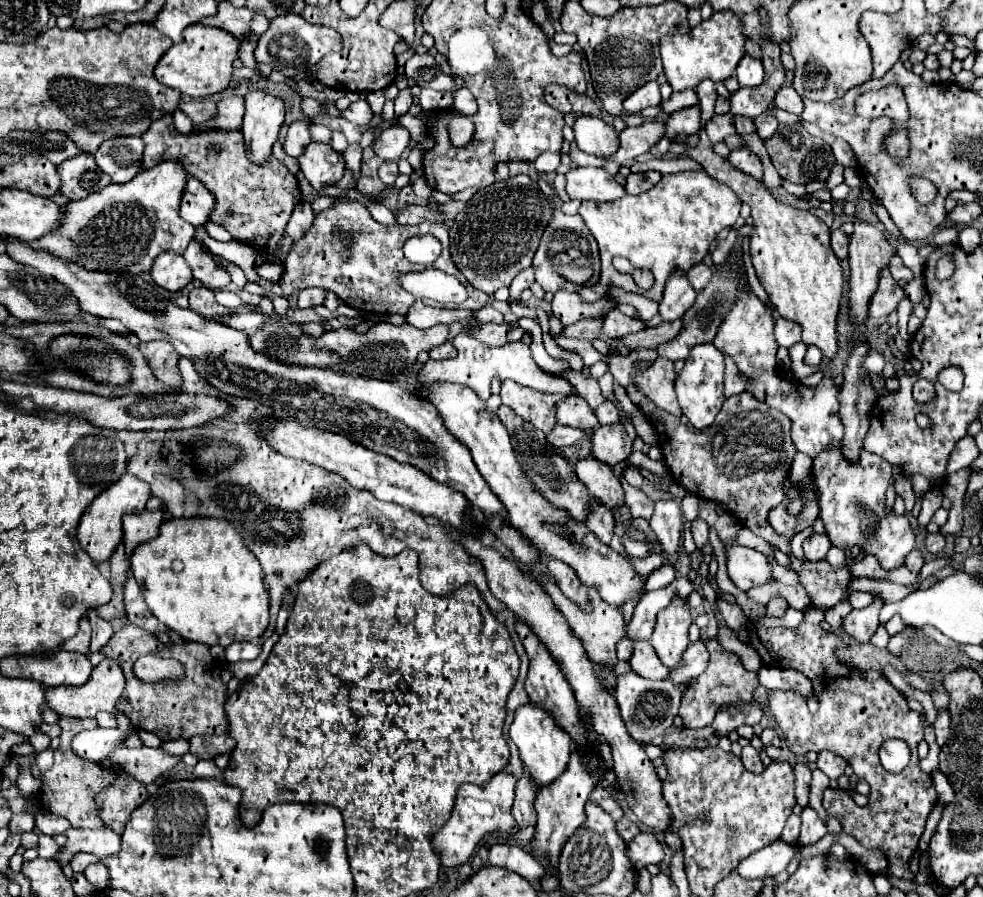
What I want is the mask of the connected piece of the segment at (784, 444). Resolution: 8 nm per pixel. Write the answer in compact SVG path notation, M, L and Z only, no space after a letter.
M627 386L627 394L651 420L665 464L681 488L705 500L725 504L727 512L739 516L743 526L751 528L769 544L781 548L781 552L791 552L789 542L777 536L767 524L767 512L783 500L783 478L797 452L791 440L791 420L783 412L757 402L749 392L743 392L725 400L721 412L709 428L697 430L655 406L637 388Z

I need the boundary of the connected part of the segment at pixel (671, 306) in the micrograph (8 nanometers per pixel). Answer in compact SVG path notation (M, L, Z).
M673 272L667 280L665 292L663 292L663 300L659 302L659 316L663 322L673 322L677 318L681 318L695 300L695 290L689 284L687 276L683 272Z

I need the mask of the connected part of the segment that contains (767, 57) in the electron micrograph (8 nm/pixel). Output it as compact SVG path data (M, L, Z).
M767 42L761 46L763 52L763 64L767 64L767 80L759 84L757 88L739 88L735 94L729 96L731 102L731 114L741 116L761 116L771 100L775 98L777 90L783 86L783 64L781 64L781 48L775 42Z

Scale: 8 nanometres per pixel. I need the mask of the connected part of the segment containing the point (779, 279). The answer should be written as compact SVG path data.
M701 130L697 136L699 144L695 148L687 148L683 156L701 164L711 178L727 184L741 198L741 202L751 206L751 262L761 284L765 286L765 292L783 318L801 324L803 342L807 346L819 346L819 350L823 352L823 360L831 362L837 354L835 322L839 300L843 294L843 270L829 246L827 224L811 212L775 200L773 194L763 186L763 182L733 168L727 158L713 152L705 130Z

